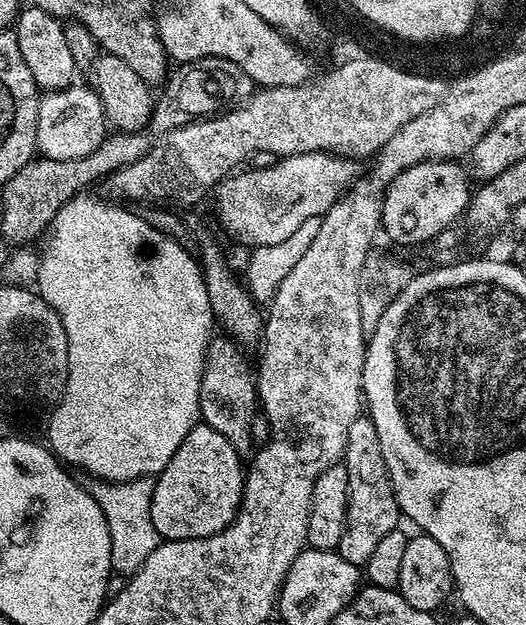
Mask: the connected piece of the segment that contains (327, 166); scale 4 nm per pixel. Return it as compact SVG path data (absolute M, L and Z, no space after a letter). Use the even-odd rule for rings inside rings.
M299 153L279 158L265 169L248 167L245 173L233 172L214 190L216 213L225 231L247 247L282 243L282 239L294 235L306 219L323 217L350 188L358 176L355 163L348 155Z

